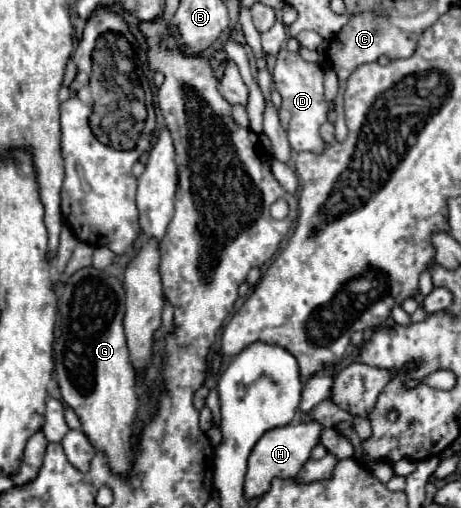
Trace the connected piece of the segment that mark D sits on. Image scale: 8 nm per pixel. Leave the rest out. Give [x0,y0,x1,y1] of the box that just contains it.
[272,49,334,153]

